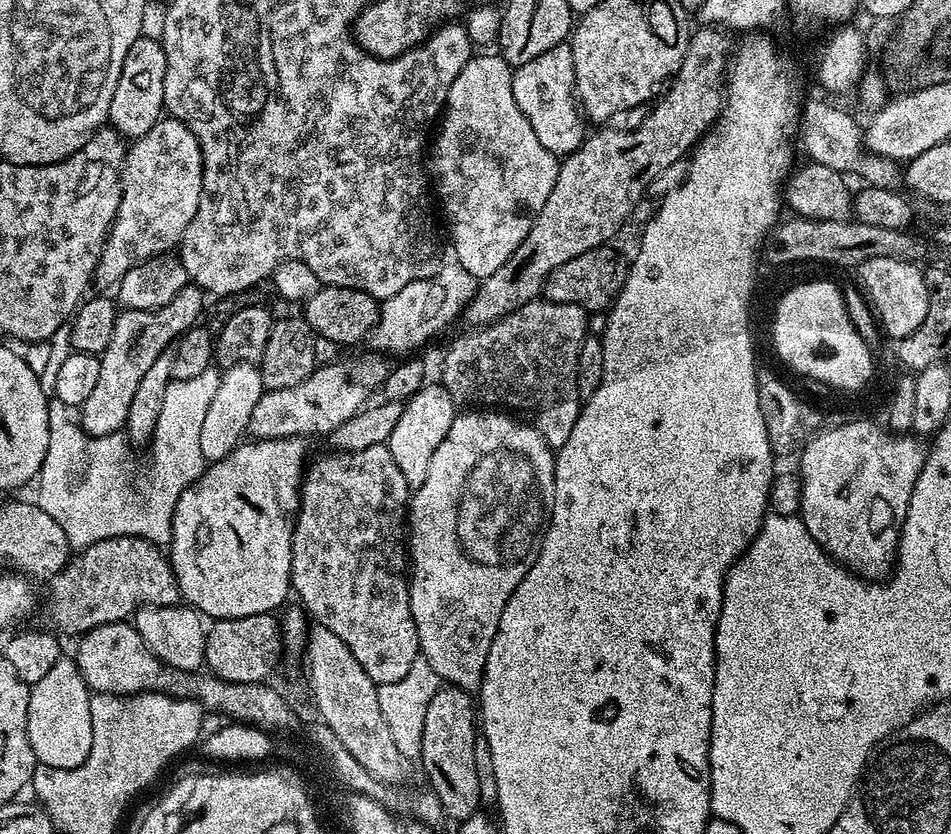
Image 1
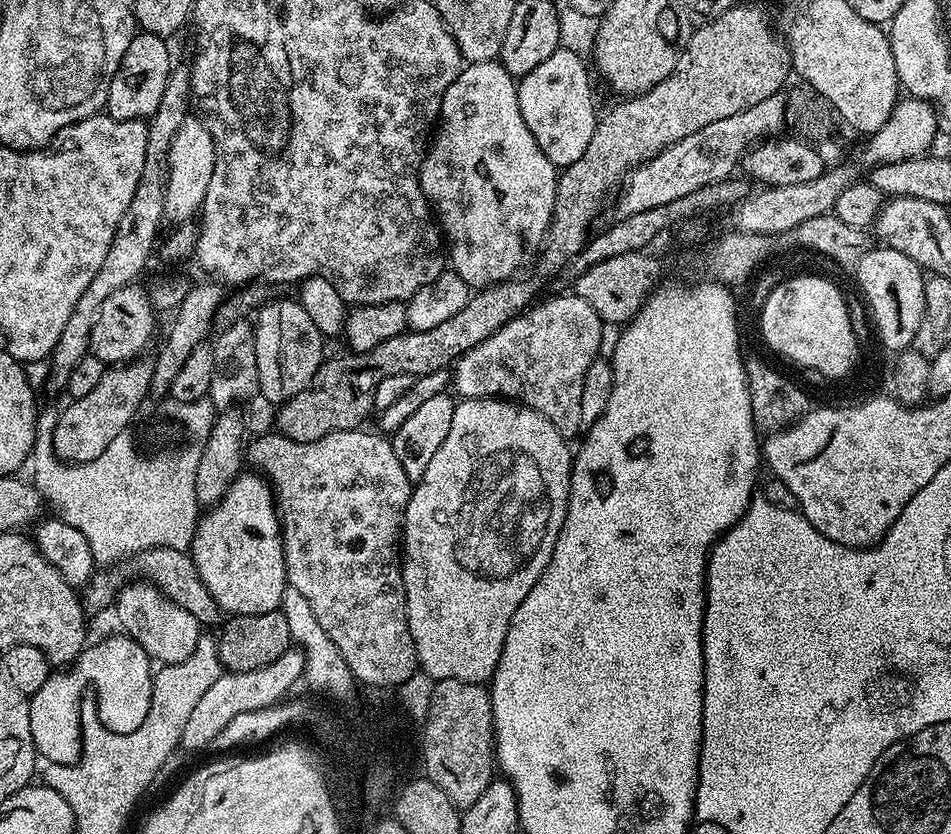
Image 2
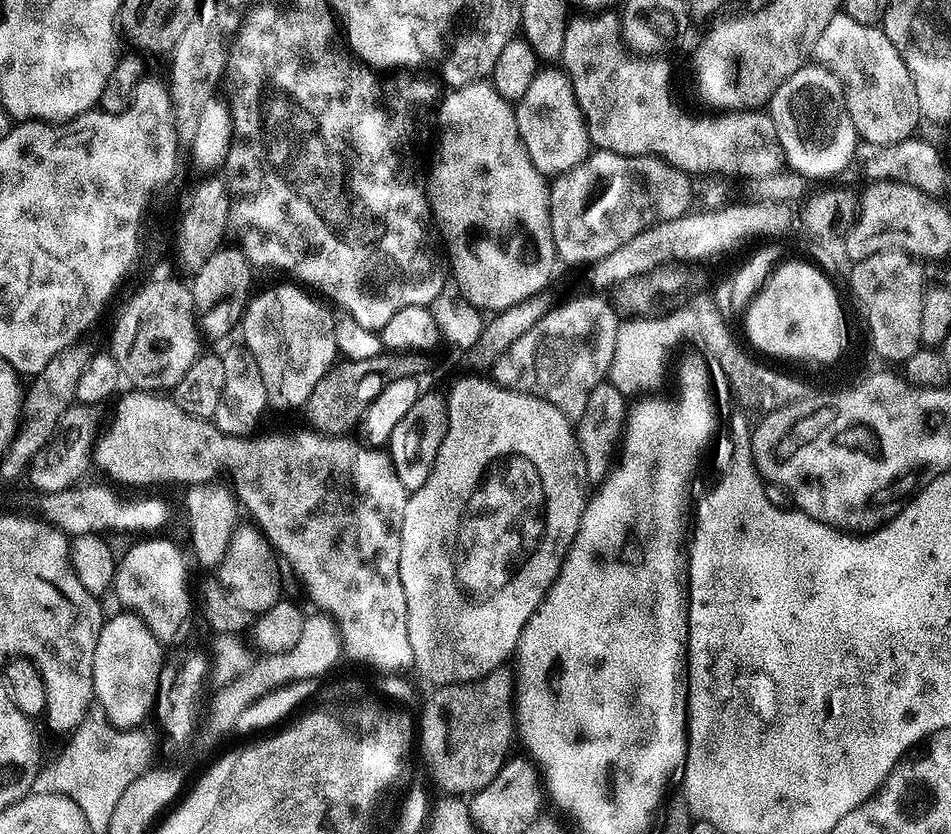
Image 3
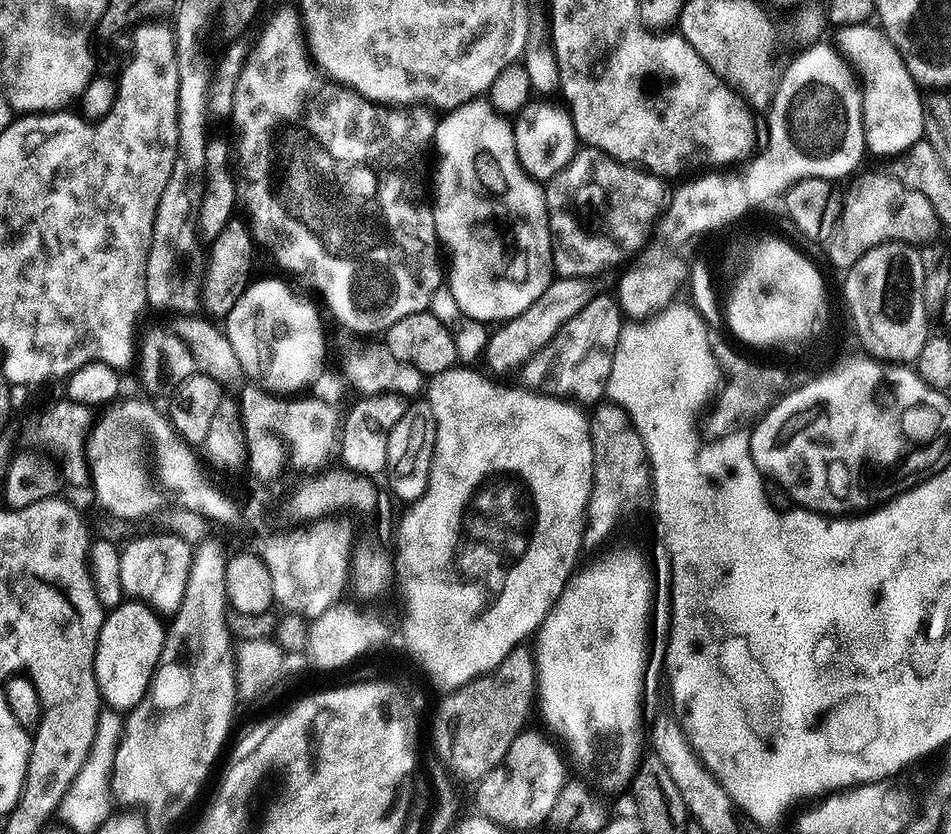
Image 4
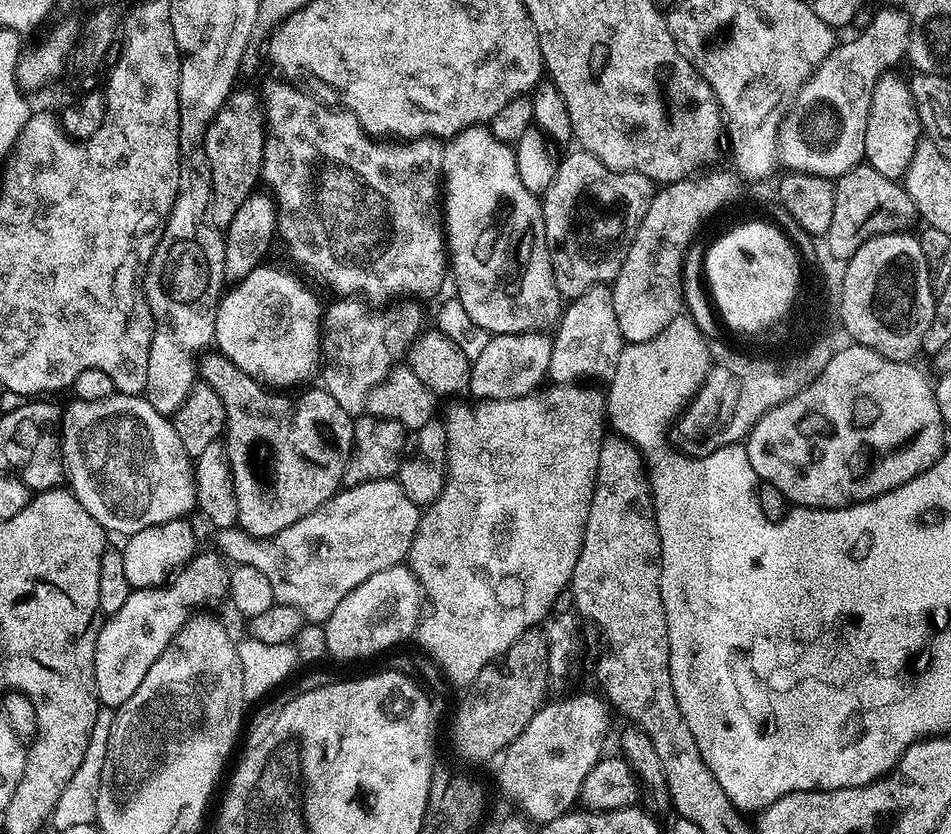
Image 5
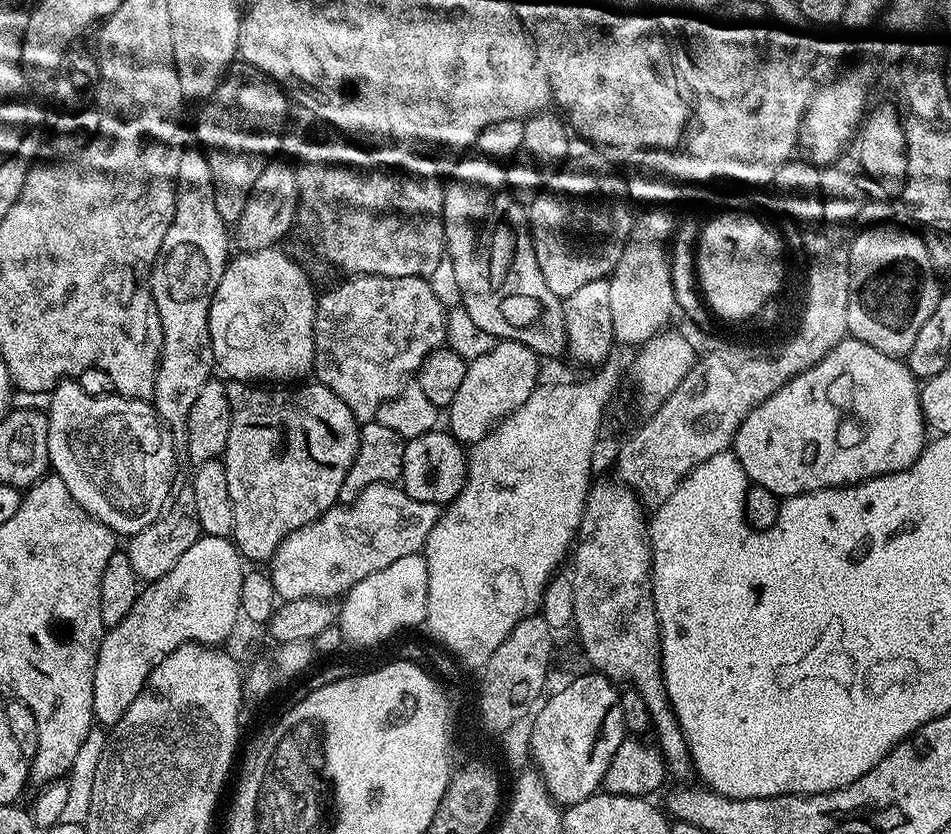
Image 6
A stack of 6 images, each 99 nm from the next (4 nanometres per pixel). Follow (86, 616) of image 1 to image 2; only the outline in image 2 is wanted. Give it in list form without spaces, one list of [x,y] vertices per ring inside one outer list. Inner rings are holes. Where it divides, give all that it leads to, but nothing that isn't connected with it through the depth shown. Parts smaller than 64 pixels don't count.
[[[151,548],[145,552],[137,552],[127,563],[121,562],[93,572],[91,580],[88,581],[82,592],[83,603],[89,609],[104,608],[107,604],[109,607],[115,601],[120,589],[129,583],[130,577],[143,578],[147,583],[152,584],[159,592],[166,594],[166,598],[170,598],[175,604],[182,606],[182,610],[194,614],[194,618],[198,618],[201,626],[221,623],[222,613],[218,602],[214,602],[214,598],[210,594],[210,590],[206,590],[202,578],[198,578],[198,570],[194,566],[191,555],[188,552],[179,552],[169,548]]]

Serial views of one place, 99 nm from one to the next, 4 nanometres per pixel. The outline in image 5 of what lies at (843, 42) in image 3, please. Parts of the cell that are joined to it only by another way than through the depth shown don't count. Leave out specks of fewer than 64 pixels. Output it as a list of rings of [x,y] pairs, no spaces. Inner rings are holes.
[[[894,74],[882,75],[874,86],[872,105],[868,111],[864,160],[871,168],[878,170],[878,174],[900,182],[908,172],[922,133],[918,110],[908,89],[908,80],[905,77],[890,75]]]

